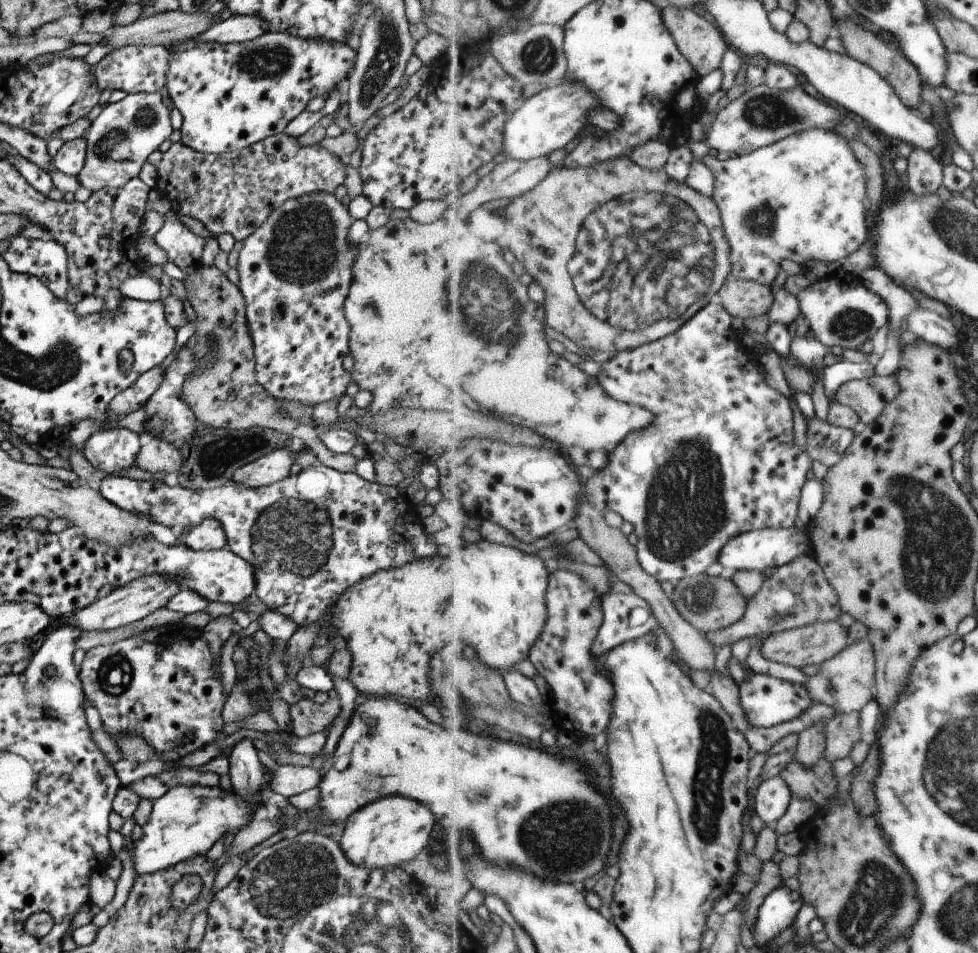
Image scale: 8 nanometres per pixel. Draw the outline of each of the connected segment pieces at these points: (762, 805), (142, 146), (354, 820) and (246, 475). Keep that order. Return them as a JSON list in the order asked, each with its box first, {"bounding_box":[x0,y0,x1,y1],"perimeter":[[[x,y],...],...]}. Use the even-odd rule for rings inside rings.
[{"bounding_box":[755,776,795,828],"perimeter":[[[779,776],[761,782],[757,789],[755,810],[767,825],[774,828],[787,810],[791,799],[795,798],[787,781]]]},{"bounding_box":[76,91,173,192],"perimeter":[[[158,91],[152,93],[127,93],[121,100],[105,105],[98,116],[90,122],[85,132],[86,155],[83,166],[76,175],[81,187],[91,192],[102,189],[116,189],[137,177],[147,156],[159,148],[159,144],[173,131],[169,125],[169,109],[161,101]]]},{"bounding_box":[337,795,436,869],"perimeter":[[[399,795],[378,798],[350,814],[337,836],[337,844],[350,863],[366,869],[387,869],[413,860],[436,836],[428,807]]]},{"bounding_box":[230,446,293,488],"perimeter":[[[287,446],[273,449],[251,464],[235,470],[230,482],[259,488],[280,481],[289,475],[289,466],[293,464],[293,460],[293,453],[287,449]]]}]

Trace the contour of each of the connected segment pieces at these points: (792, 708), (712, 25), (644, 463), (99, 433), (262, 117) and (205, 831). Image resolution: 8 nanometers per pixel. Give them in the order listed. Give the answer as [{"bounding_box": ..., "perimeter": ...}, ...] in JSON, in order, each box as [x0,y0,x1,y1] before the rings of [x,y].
[{"bounding_box":[739,672,815,728],"perimeter":[[[752,672],[751,678],[743,680],[739,685],[742,705],[748,719],[752,725],[759,728],[784,725],[799,718],[815,704],[809,690],[801,683],[788,682],[769,676],[769,674]]]},{"bounding_box":[663,7,731,78],"perimeter":[[[668,7],[663,10],[664,20],[673,32],[680,51],[696,68],[701,78],[722,68],[725,53],[731,48],[717,24],[706,14],[696,10]]]},{"bounding_box":[583,300,813,584],"perimeter":[[[715,300],[693,316],[686,325],[681,326],[676,333],[645,343],[636,349],[615,353],[608,361],[601,364],[602,369],[596,376],[609,396],[624,403],[641,405],[647,410],[651,410],[656,415],[656,421],[653,421],[647,429],[639,429],[637,432],[629,434],[612,453],[607,454],[608,463],[600,470],[593,470],[592,477],[583,480],[584,494],[600,511],[605,512],[607,509],[611,509],[636,526],[636,534],[640,536],[636,546],[640,563],[661,583],[667,581],[677,584],[686,578],[699,577],[707,572],[707,568],[720,560],[723,547],[733,537],[740,534],[767,527],[789,528],[795,526],[798,520],[802,490],[808,481],[807,474],[813,466],[813,459],[808,455],[806,449],[793,442],[795,416],[793,416],[789,397],[767,384],[767,380],[763,378],[763,374],[759,370],[759,360],[747,358],[749,356],[747,349],[743,350],[742,344],[739,344],[742,336],[739,336],[739,331],[733,330],[731,322],[733,322],[731,314]]]},{"bounding_box":[82,427,142,474],"perimeter":[[[124,427],[97,430],[82,446],[84,459],[98,471],[117,474],[134,465],[142,438]]]},{"bounding_box":[164,31,356,154],"perimeter":[[[267,31],[257,38],[242,43],[231,44],[219,44],[214,42],[201,42],[192,41],[191,39],[185,39],[183,41],[177,41],[170,45],[172,53],[167,59],[167,70],[165,75],[164,86],[167,88],[168,96],[172,101],[172,104],[180,112],[182,116],[182,125],[180,127],[180,141],[190,149],[200,153],[213,153],[219,154],[227,151],[239,152],[241,149],[267,138],[274,134],[281,134],[284,132],[285,126],[291,122],[292,118],[295,118],[298,114],[304,111],[305,105],[311,98],[327,97],[328,93],[336,86],[344,83],[348,72],[354,65],[356,52],[351,49],[347,44],[338,43],[335,41],[326,41],[321,39],[302,39],[295,35],[288,35],[285,33]]]},{"bounding_box":[131,785,253,877],"perimeter":[[[175,785],[167,789],[161,797],[152,801],[152,809],[147,822],[142,826],[143,835],[139,841],[133,842],[131,857],[133,859],[135,877],[163,870],[176,865],[178,862],[196,857],[205,856],[206,852],[226,835],[237,832],[250,822],[250,813],[253,803],[240,799],[230,789],[224,790],[215,785],[204,787],[200,785]]]}]

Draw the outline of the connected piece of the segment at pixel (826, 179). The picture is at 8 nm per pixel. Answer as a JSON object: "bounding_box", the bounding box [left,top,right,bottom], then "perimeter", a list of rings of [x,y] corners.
{"bounding_box":[702,128,870,287],"perimeter":[[[824,128],[806,130],[749,154],[721,156],[709,152],[702,159],[716,178],[712,197],[720,208],[736,280],[759,281],[770,287],[777,282],[777,274],[783,271],[782,262],[785,260],[844,262],[870,238],[864,166],[857,160],[849,140],[836,131]]]}

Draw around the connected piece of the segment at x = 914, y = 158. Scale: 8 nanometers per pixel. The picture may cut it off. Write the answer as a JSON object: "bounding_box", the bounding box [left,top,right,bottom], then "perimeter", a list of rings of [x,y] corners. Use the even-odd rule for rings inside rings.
{"bounding_box":[908,146,945,197],"perimeter":[[[915,146],[908,158],[908,184],[917,196],[926,197],[937,192],[945,184],[945,167],[930,151]]]}

